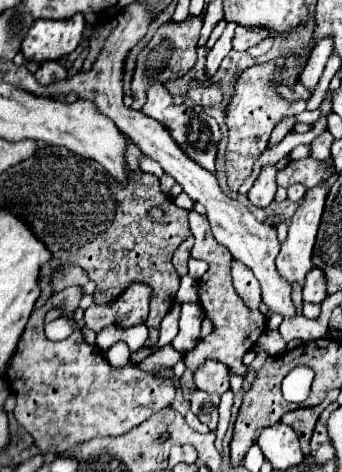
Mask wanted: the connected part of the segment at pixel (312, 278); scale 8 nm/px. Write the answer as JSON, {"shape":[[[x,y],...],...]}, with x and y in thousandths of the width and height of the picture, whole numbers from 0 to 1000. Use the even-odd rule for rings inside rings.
{"shape":[[[906,572],[889,602],[889,640],[936,644],[953,631],[953,589],[942,572]]]}

